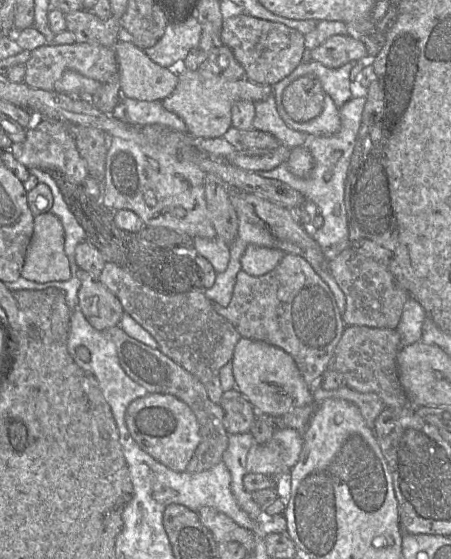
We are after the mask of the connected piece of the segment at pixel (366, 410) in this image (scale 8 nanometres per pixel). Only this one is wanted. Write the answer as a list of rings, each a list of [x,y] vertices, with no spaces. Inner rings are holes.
[[[321,385],[319,388],[313,389],[314,405],[318,405],[320,402],[328,398],[343,399],[355,404],[359,408],[367,426],[373,430],[377,416],[385,407],[377,394],[371,392],[358,392],[346,385],[335,390],[325,390]]]

